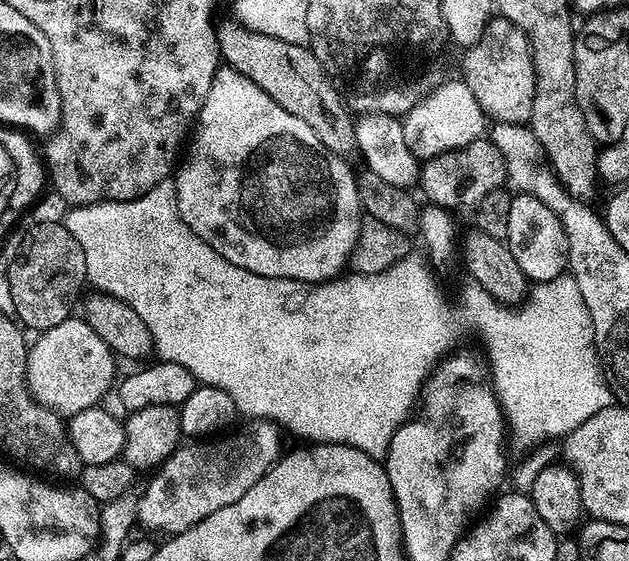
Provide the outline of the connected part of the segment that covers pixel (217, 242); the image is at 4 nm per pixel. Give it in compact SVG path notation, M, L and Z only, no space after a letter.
M224 65L217 71L214 81L210 85L210 93L202 105L191 139L187 144L186 154L174 175L176 204L183 223L190 225L190 229L194 233L198 233L198 237L202 237L202 241L206 241L206 245L210 245L210 249L214 249L219 255L226 257L226 261L230 261L242 269L250 269L250 273L258 273L262 277L297 279L303 283L326 283L330 279L337 278L349 266L352 251L359 241L362 222L362 208L354 171L344 164L347 162L341 156L330 153L330 149L326 149L326 145L322 145L322 141L318 141L314 129L310 129L310 125L306 125L306 121L294 117L294 113L286 113L286 109L282 109L282 105L278 105L278 101L274 101L269 95L262 93L262 89L258 89L258 85L254 85L254 81L242 77L242 73Z

